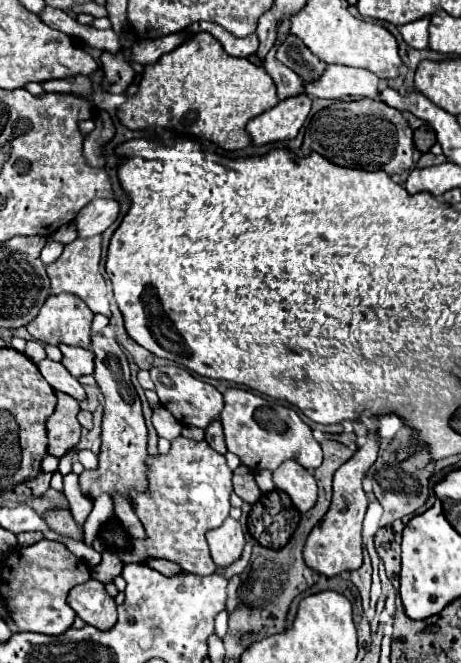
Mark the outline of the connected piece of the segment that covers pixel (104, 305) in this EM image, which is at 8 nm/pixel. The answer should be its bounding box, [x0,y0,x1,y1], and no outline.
[47,235,109,317]

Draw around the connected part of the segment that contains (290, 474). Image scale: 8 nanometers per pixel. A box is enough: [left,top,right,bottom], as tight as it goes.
[273,459,317,513]

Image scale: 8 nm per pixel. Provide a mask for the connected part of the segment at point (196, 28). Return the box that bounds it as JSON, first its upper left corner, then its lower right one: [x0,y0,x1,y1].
[185,23,259,57]

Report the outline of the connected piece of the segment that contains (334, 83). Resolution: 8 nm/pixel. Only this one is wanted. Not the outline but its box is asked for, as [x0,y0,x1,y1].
[303,65,379,99]

